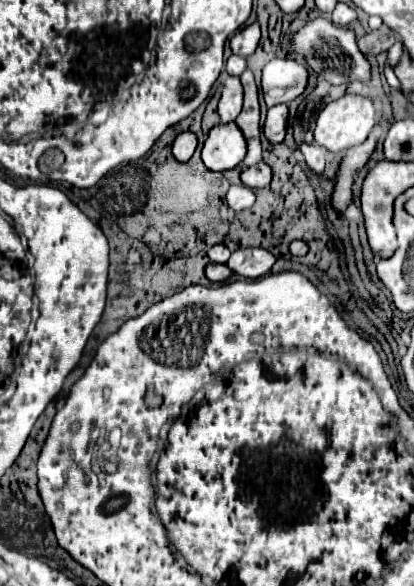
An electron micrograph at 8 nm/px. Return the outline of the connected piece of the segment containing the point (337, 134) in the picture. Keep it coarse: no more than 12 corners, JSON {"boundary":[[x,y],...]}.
{"boundary":[[344,95],[318,115],[332,153],[360,145],[376,123],[368,97]]}

